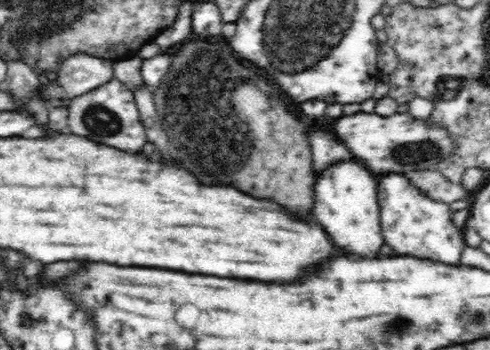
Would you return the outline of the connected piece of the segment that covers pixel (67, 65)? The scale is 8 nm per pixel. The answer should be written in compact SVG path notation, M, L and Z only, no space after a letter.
M78 53L62 64L56 83L39 87L39 96L46 102L51 99L66 102L110 83L114 78L111 60Z

